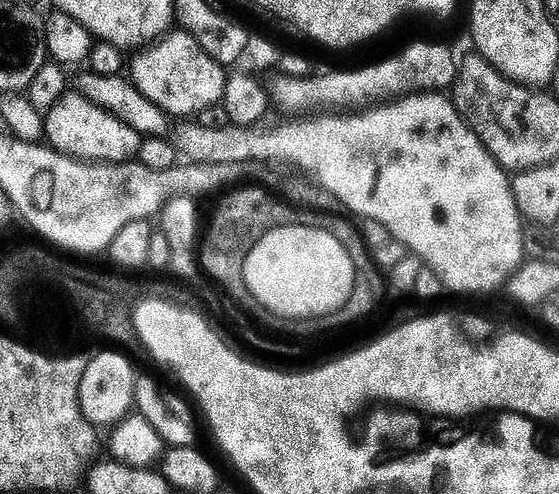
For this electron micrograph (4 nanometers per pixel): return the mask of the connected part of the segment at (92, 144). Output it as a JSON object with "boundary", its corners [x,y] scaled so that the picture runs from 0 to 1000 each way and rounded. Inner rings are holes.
{"boundary":[[[138,182],[120,184],[118,194],[93,223],[81,229],[82,273],[88,298],[123,316],[127,324],[174,328],[177,334],[222,332],[238,326],[247,298],[256,287],[243,263],[208,241],[199,227],[186,223]]]}

